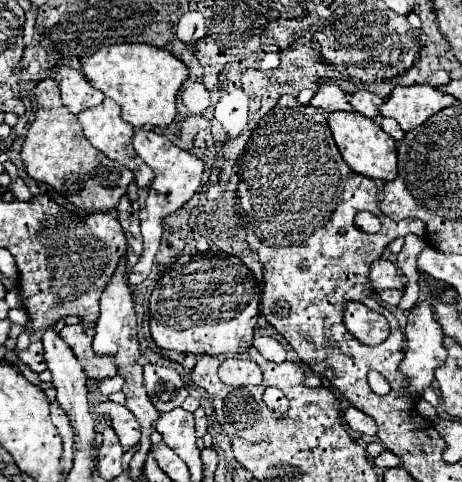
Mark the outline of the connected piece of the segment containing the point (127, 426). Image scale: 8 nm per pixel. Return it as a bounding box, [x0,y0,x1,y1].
[95,402,139,450]

